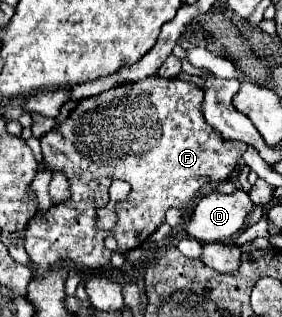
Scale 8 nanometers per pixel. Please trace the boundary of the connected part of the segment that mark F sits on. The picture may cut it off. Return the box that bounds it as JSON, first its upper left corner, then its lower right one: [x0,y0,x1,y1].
[25,77,247,277]

